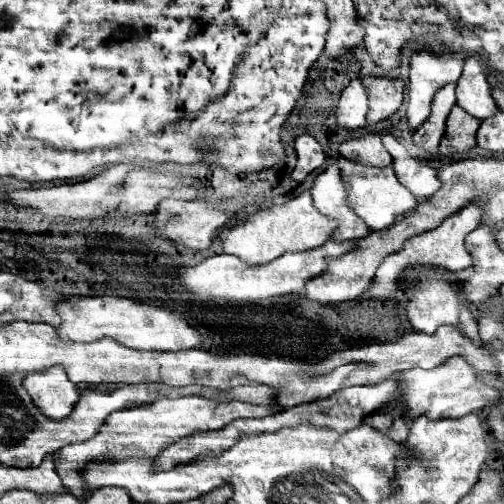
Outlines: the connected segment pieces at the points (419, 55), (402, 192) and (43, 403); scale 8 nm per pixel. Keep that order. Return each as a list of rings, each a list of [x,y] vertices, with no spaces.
[[[416,51],[410,57],[408,81],[408,121],[414,131],[430,115],[430,101],[434,93],[446,85],[456,83],[462,75],[464,59],[460,55],[432,55],[430,51]]]
[[[338,157],[338,165],[340,165],[342,181],[344,181],[348,197],[350,197],[350,205],[354,205],[354,211],[358,213],[358,217],[362,217],[362,221],[372,231],[380,231],[380,229],[388,227],[396,215],[416,209],[416,205],[418,205],[416,195],[410,193],[410,189],[406,189],[396,179],[394,169],[390,165],[388,167],[370,167],[370,165],[360,165],[356,161],[350,161],[346,157]]]
[[[60,365],[26,375],[24,387],[42,413],[52,419],[68,417],[80,397],[76,385],[66,377],[66,371]]]

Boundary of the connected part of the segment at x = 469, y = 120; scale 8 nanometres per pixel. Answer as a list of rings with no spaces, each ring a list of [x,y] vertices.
[[[454,105],[448,119],[446,119],[446,131],[440,141],[440,155],[450,155],[450,153],[462,153],[468,151],[470,147],[476,145],[474,137],[478,131],[480,119],[472,117],[466,113],[462,107]]]

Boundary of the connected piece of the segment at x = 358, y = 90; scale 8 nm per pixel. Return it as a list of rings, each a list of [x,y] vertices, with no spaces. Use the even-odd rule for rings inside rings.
[[[354,79],[340,95],[340,103],[336,109],[338,125],[346,129],[366,127],[366,111],[368,111],[368,95],[364,91],[362,81]]]

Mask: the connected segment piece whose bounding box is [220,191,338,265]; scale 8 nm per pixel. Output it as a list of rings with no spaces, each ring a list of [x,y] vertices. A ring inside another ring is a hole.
[[[310,191],[300,193],[284,205],[274,205],[250,215],[244,223],[238,223],[234,229],[224,229],[220,233],[220,241],[224,245],[224,253],[236,255],[246,263],[260,265],[280,257],[284,251],[302,251],[316,249],[336,231],[338,221],[330,217],[322,217],[322,213],[314,207]]]

